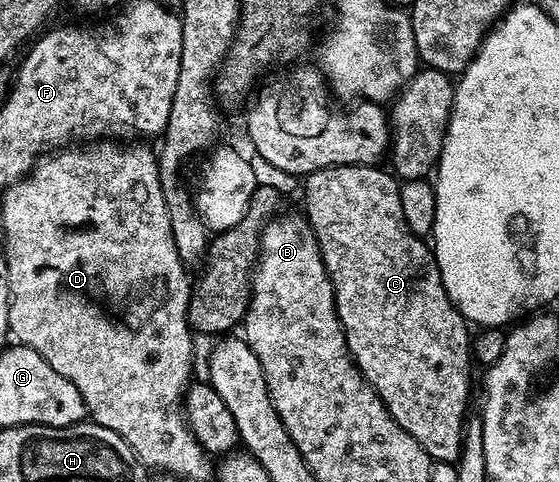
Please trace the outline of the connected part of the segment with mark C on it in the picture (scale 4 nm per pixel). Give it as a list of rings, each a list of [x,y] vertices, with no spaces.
[[[330,166],[321,168],[317,172],[306,175],[303,186],[303,202],[307,205],[305,217],[307,223],[313,228],[315,239],[319,245],[319,251],[323,257],[323,263],[327,269],[329,280],[333,284],[335,293],[335,307],[337,316],[341,320],[341,328],[345,332],[347,347],[351,357],[355,359],[357,368],[363,374],[366,382],[371,383],[379,394],[379,398],[385,404],[385,408],[397,420],[397,424],[404,426],[409,433],[416,438],[425,448],[427,455],[436,462],[458,463],[461,444],[463,443],[463,423],[468,417],[467,393],[471,390],[471,366],[473,367],[473,334],[469,329],[469,323],[462,312],[454,306],[445,292],[445,284],[441,280],[441,272],[437,268],[435,251],[427,246],[420,235],[415,234],[405,224],[405,216],[401,212],[401,185],[400,179],[394,173],[388,172],[379,166]]]

